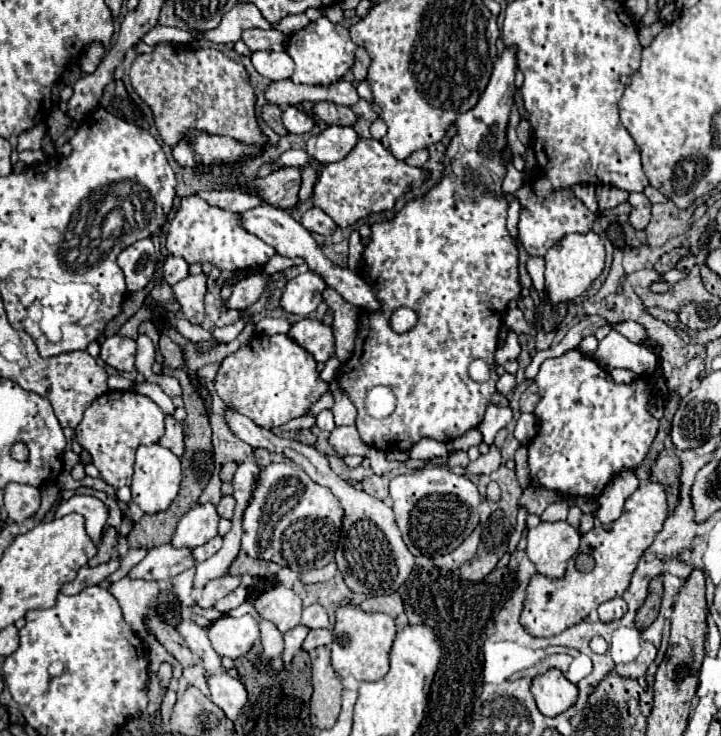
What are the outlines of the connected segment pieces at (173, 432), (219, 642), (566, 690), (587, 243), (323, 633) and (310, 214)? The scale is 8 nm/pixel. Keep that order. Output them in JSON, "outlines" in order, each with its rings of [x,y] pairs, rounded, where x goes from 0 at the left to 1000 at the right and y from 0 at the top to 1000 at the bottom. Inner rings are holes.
{"outlines":[[[[229,565],[229,590],[221,598],[223,606],[234,609],[243,620],[251,620],[257,606],[254,606],[254,582],[240,565]]],[[[309,837],[298,842],[290,853],[290,870],[304,891],[315,894],[331,894],[345,886],[345,880],[354,875],[359,867],[359,848],[351,837],[334,837],[334,840],[320,840]]],[[[770,908],[759,910],[750,918],[742,918],[736,940],[745,954],[745,962],[756,973],[773,973],[784,967],[789,959],[795,959],[800,951],[800,932],[792,929],[778,916],[778,910]]],[[[825,315],[784,321],[773,334],[767,334],[756,345],[756,391],[764,416],[773,418],[775,413],[798,408],[806,399],[811,399],[811,394],[822,386],[822,380],[834,375],[836,364],[839,364],[839,337],[836,326]]],[[[448,853],[448,856],[429,856],[423,872],[420,872],[420,883],[431,886],[442,878],[454,878],[462,870],[462,856],[459,853]]],[[[431,283],[426,285],[420,293],[417,293],[417,304],[429,313],[429,315],[437,315],[437,318],[445,318],[445,321],[459,321],[462,313],[467,310],[465,302],[442,283]]]]}

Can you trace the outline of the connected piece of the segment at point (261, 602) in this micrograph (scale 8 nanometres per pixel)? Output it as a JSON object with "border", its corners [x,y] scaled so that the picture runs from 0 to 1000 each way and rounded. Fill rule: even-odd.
{"border":[[[381,796],[379,802],[362,807],[351,818],[351,823],[365,840],[376,842],[390,859],[398,859],[401,853],[417,848],[420,818],[406,802],[395,796]]]}

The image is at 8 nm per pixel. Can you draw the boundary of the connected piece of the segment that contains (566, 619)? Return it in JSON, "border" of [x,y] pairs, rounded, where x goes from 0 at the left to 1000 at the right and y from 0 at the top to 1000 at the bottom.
{"border":[[[917,655],[886,658],[886,663],[867,682],[861,704],[856,704],[842,715],[836,712],[831,717],[822,717],[806,728],[803,753],[817,753],[825,761],[825,772],[820,777],[814,780],[803,777],[798,769],[798,758],[792,758],[786,777],[778,788],[756,785],[753,780],[739,783],[736,793],[731,796],[731,815],[723,832],[723,848],[739,864],[770,864],[784,853],[814,840],[814,834],[825,829],[831,821],[864,810],[883,772],[886,758],[906,739],[908,728],[920,720],[920,709],[925,707],[925,701],[928,688],[922,658]]]}

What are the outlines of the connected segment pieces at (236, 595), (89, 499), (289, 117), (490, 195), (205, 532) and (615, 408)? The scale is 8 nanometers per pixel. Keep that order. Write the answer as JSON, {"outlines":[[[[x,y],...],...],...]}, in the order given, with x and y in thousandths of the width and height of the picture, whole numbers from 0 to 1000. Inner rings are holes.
{"outlines":[[[[331,796],[326,804],[320,804],[318,810],[312,810],[312,813],[307,813],[301,821],[298,821],[298,829],[304,829],[304,832],[318,832],[318,829],[323,829],[323,826],[329,826],[331,821],[337,821],[343,815],[343,802],[337,799],[337,796]]],[[[104,671],[90,682],[82,682],[79,693],[76,693],[76,704],[93,701],[93,698],[112,698],[118,704],[118,723],[129,736],[140,734],[140,723],[146,717],[148,709],[148,688],[132,677],[132,674],[112,674]]],[[[401,144],[393,149],[393,168],[404,182],[423,182],[434,177],[434,163],[415,147]]],[[[700,65],[698,73],[692,76],[692,82],[687,84],[687,92],[684,92],[684,101],[681,101],[681,109],[670,125],[670,130],[664,133],[664,141],[639,155],[634,160],[634,185],[626,190],[626,196],[620,198],[620,212],[614,215],[614,223],[620,226],[617,228],[617,242],[595,261],[589,264],[587,269],[581,272],[570,272],[564,274],[564,280],[540,302],[528,302],[528,304],[517,304],[515,307],[515,329],[512,334],[506,334],[506,342],[503,342],[503,361],[498,364],[498,372],[515,386],[517,397],[523,399],[523,405],[528,408],[528,421],[526,424],[501,424],[501,435],[498,435],[498,454],[495,454],[495,462],[492,462],[492,476],[490,476],[490,484],[484,486],[481,495],[473,497],[470,508],[467,508],[467,516],[470,516],[470,524],[476,527],[476,533],[487,541],[487,546],[495,552],[495,584],[501,590],[501,598],[523,611],[531,611],[531,614],[542,614],[542,611],[567,611],[576,601],[581,601],[584,595],[595,592],[606,601],[623,601],[623,598],[631,598],[637,592],[642,592],[648,584],[653,582],[662,582],[664,573],[670,571],[673,565],[673,557],[675,552],[681,549],[681,538],[687,535],[687,519],[689,519],[689,508],[687,508],[687,476],[689,476],[689,457],[692,457],[692,446],[698,443],[698,432],[703,427],[703,413],[706,408],[712,405],[720,405],[720,397],[723,397],[723,389],[720,389],[720,372],[717,372],[717,337],[712,332],[712,326],[706,323],[706,315],[700,310],[700,296],[703,296],[703,272],[698,269],[698,261],[695,261],[695,247],[700,242],[700,226],[695,223],[695,207],[703,196],[703,166],[706,166],[706,147],[709,147],[709,139],[712,139],[712,128],[714,128],[714,95],[717,95],[717,65]],[[551,418],[570,418],[576,427],[578,427],[578,440],[567,448],[567,451],[548,451],[542,446],[542,427],[551,421]],[[656,489],[673,489],[681,500],[681,514],[675,519],[659,519],[653,516],[653,511],[648,508],[648,500]],[[520,524],[540,524],[551,541],[551,554],[542,565],[531,568],[531,571],[523,571],[523,568],[515,568],[509,560],[506,560],[506,538],[515,527]]],[[[273,685],[251,704],[237,739],[243,745],[282,742],[284,736],[301,728],[301,709],[304,709],[304,701],[295,685],[282,685],[282,688]]],[[[800,473],[786,476],[775,486],[759,486],[742,514],[748,524],[748,549],[742,565],[748,571],[748,587],[734,603],[734,641],[736,652],[753,663],[778,668],[784,674],[809,674],[828,679],[839,660],[864,639],[883,639],[911,592],[914,571],[900,560],[900,543],[906,538],[906,522],[889,511],[875,522],[856,522],[820,484],[806,481]]]]}

